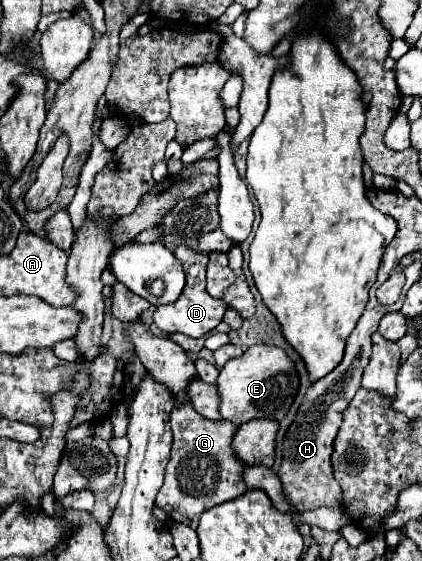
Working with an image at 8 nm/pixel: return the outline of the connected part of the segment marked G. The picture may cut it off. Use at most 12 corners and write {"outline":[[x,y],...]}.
{"outline":[[190,404],[173,445],[156,506],[180,524],[242,496],[246,464],[232,422]]}

